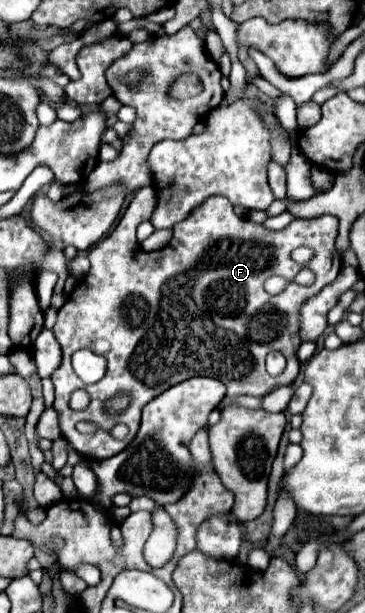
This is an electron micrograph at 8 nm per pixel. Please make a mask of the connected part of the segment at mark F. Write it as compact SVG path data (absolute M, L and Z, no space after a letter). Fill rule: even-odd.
M210 197L208 203L202 203L202 207L196 207L182 223L174 227L172 241L160 249L160 251L138 251L136 233L124 235L122 233L122 219L118 221L116 229L104 237L100 243L96 243L90 253L90 269L84 275L84 279L78 281L76 289L68 295L66 305L58 311L58 321L54 325L54 335L62 347L62 363L52 373L52 383L56 387L56 401L54 407L60 413L60 427L64 439L68 439L76 451L86 457L88 461L100 461L108 459L116 453L120 453L136 435L140 427L140 413L142 407L158 397L162 391L170 389L172 385L186 381L188 377L212 377L220 379L226 389L228 397L236 395L254 395L264 397L266 393L282 387L292 385L300 373L300 361L296 359L296 351L300 347L300 331L298 327L298 311L300 303L306 303L312 295L318 295L328 283L332 283L342 269L342 259L336 253L334 241L338 235L338 219L332 215L322 215L314 219L294 219L288 227L282 231L268 231L258 223L252 223L248 219L242 219L234 213L232 205L224 197ZM306 245L314 251L314 257L308 263L308 269L314 273L312 285L298 285L294 283L296 273L302 269L302 265L294 263L290 253ZM270 275L282 275L290 281L286 291L280 295L268 295L264 291L264 281ZM90 349L92 353L98 353L108 359L108 371L102 381L90 385L84 385L78 375L74 373L70 365L70 357L80 351ZM270 351L282 351L282 355L288 361L288 367L278 377L268 375L264 367L264 359ZM86 389L90 395L90 405L82 411L72 411L68 407L68 399L72 391ZM116 393L128 393L132 397L128 409L124 409L120 415L108 415L104 411L104 403L114 397ZM78 421L92 421L98 425L96 433L78 433L76 423ZM124 423L128 427L128 435L124 439L112 437L112 427Z

